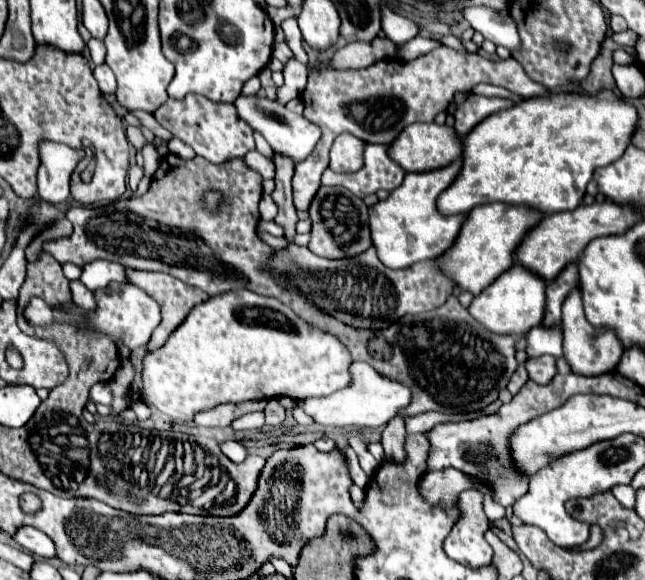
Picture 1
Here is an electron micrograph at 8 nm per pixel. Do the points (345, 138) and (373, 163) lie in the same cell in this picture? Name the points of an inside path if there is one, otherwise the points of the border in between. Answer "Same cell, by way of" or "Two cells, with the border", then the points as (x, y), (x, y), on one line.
Two cells, with the border (329, 168), (332, 171), (338, 173), (353, 173), (354, 171), (359, 171), (364, 164), (363, 152), (365, 142)

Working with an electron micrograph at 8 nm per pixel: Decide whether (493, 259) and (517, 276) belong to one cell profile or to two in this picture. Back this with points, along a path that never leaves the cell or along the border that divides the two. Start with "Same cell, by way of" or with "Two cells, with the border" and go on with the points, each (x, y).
Two cells, with the border (475, 296), (478, 296), (486, 287), (494, 283), (502, 273), (511, 269), (515, 264)

